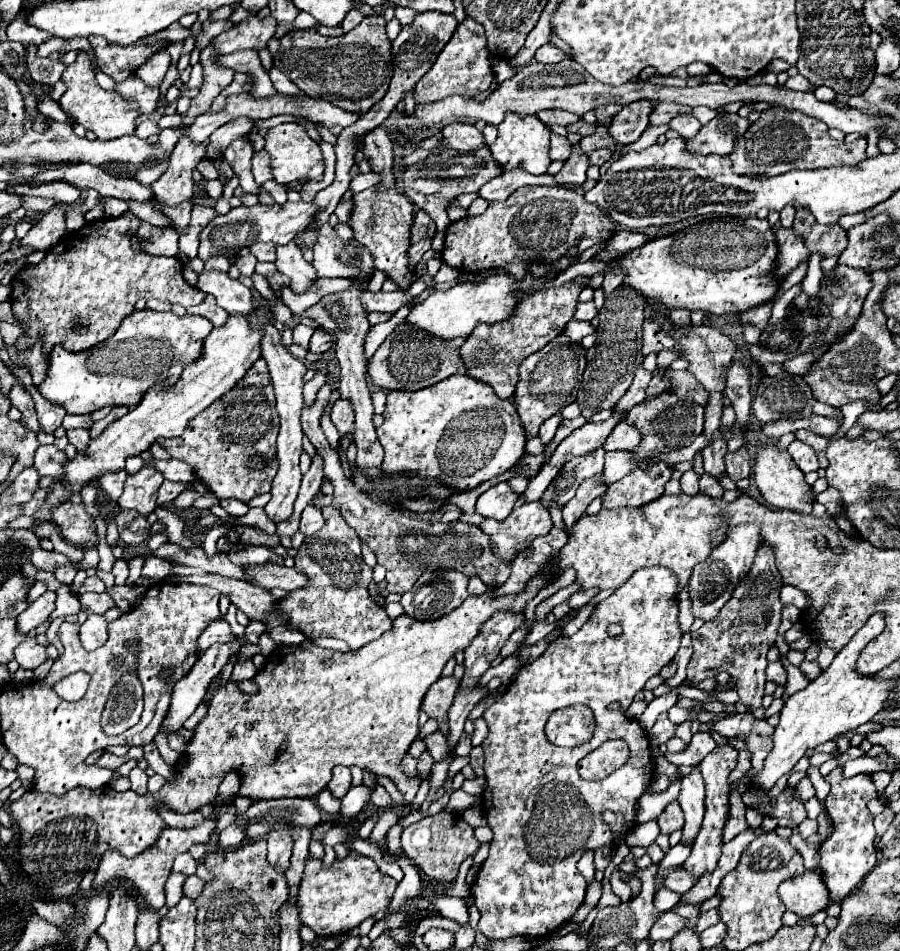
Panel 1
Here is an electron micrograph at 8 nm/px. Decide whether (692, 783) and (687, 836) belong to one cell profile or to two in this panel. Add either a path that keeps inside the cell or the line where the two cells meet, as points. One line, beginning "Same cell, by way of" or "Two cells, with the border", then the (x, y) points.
Same cell, by way of (698, 810)

